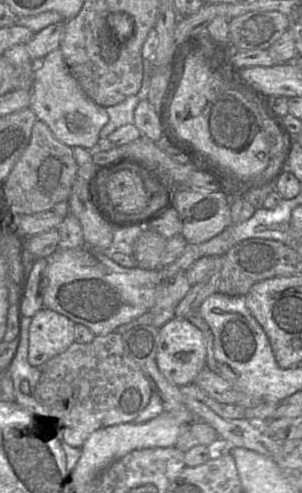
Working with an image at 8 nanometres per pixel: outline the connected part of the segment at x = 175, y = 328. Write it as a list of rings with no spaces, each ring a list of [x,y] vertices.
[[[186,318],[166,322],[159,328],[156,362],[164,377],[177,386],[194,383],[198,374],[207,365],[207,350],[201,330]]]

